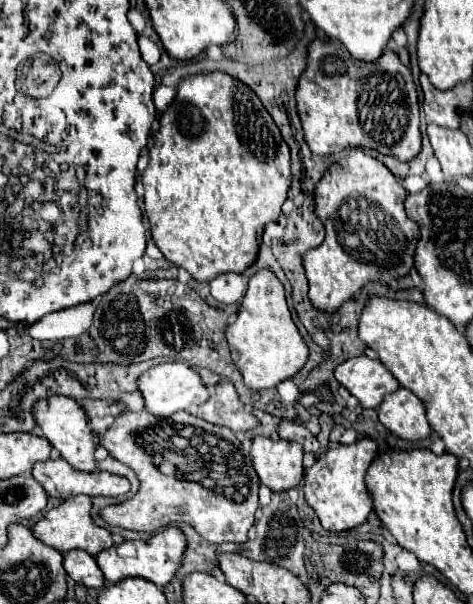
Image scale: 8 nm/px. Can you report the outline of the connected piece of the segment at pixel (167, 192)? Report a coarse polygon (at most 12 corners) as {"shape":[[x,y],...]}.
{"shape":[[226,72],[180,80],[142,172],[198,282],[278,220],[288,144]]}

